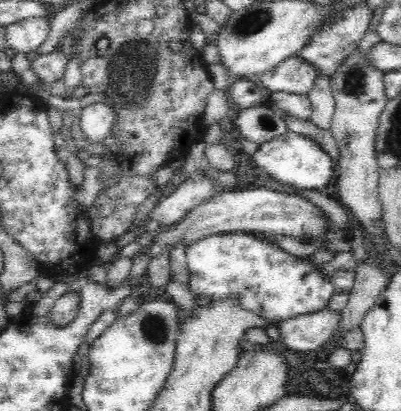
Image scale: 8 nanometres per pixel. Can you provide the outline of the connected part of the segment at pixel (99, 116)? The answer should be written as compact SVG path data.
M107 103L90 104L79 110L77 123L86 138L92 142L102 142L106 136L111 136L118 122L118 115Z

